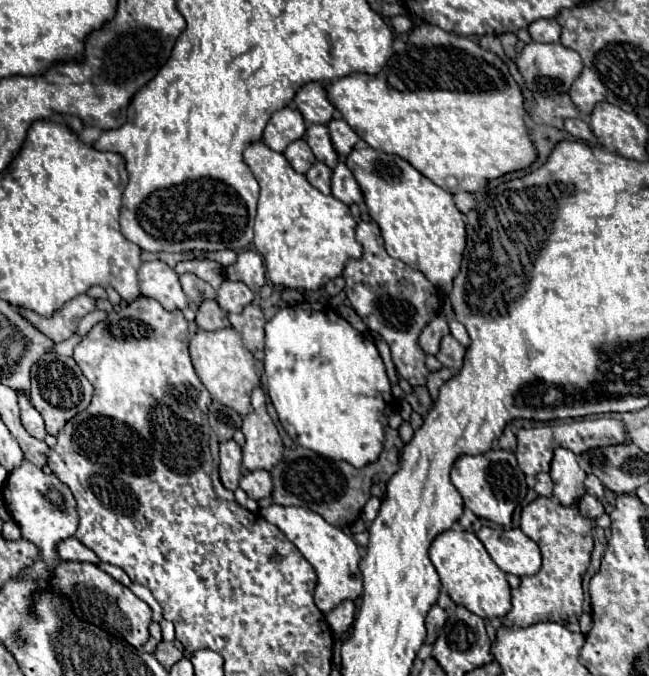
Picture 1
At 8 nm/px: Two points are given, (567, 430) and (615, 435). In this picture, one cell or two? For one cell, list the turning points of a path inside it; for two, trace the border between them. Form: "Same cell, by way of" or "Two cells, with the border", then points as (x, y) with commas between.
Same cell, by way of (588, 425), (615, 433)

